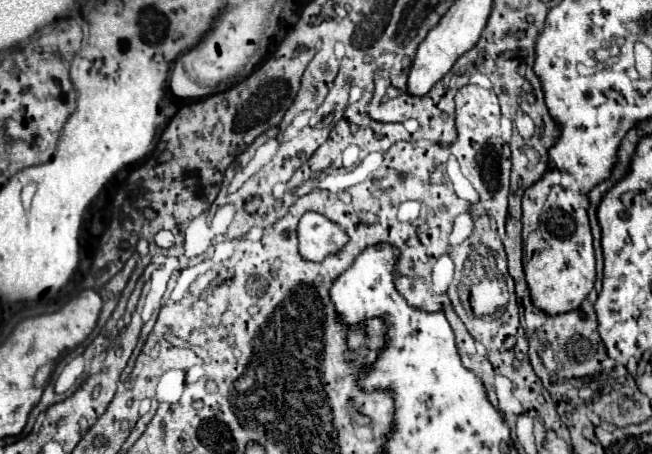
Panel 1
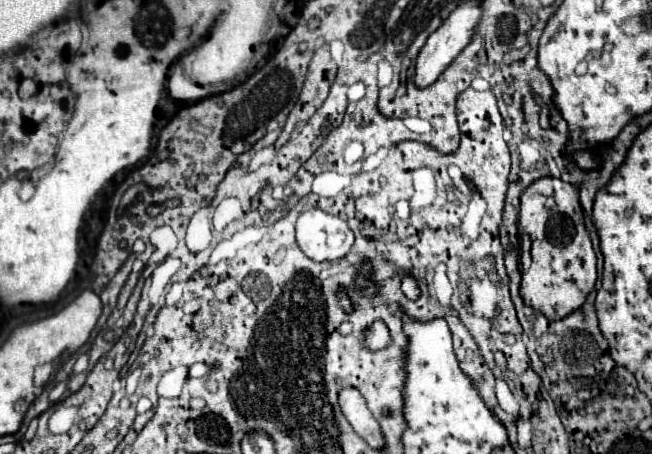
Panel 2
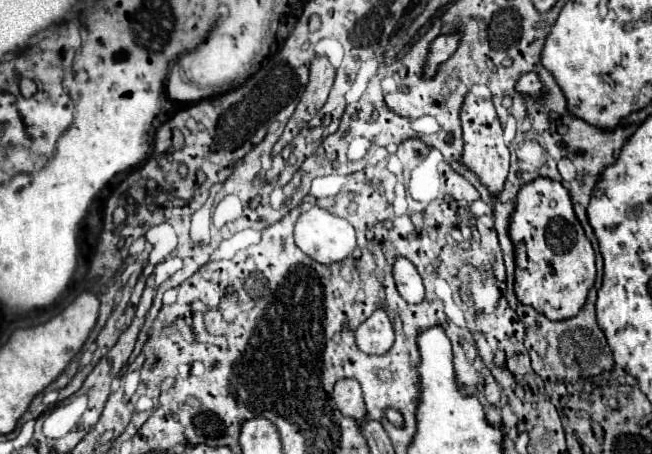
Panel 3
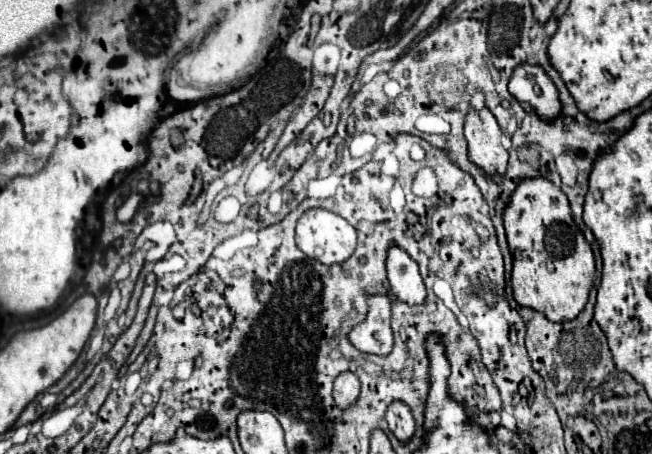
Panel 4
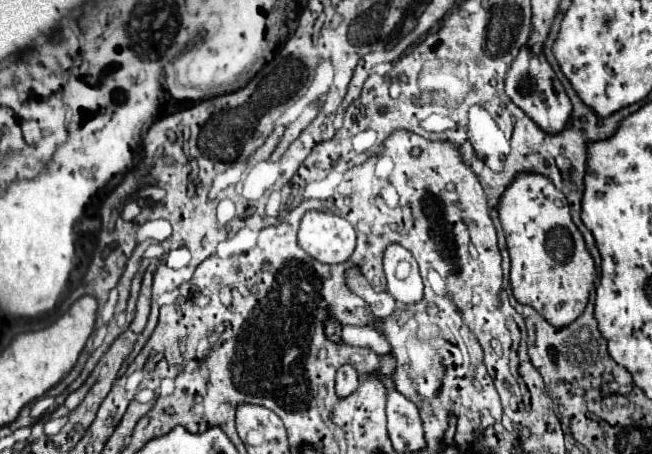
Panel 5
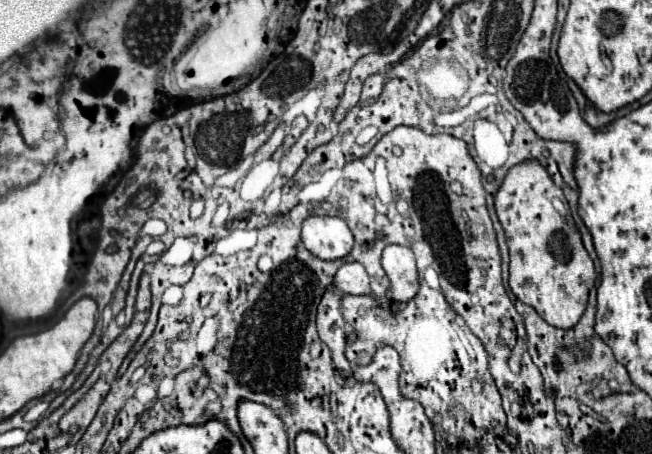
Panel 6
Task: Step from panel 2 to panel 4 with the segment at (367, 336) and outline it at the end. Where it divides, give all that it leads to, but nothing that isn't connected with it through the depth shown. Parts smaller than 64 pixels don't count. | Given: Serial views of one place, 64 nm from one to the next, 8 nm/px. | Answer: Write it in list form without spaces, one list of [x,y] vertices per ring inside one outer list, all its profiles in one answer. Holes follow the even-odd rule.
[[[370,294],[366,296],[370,312],[368,318],[348,332],[348,340],[360,352],[388,355],[393,348],[394,335],[390,330],[390,306],[392,300],[386,294]]]

